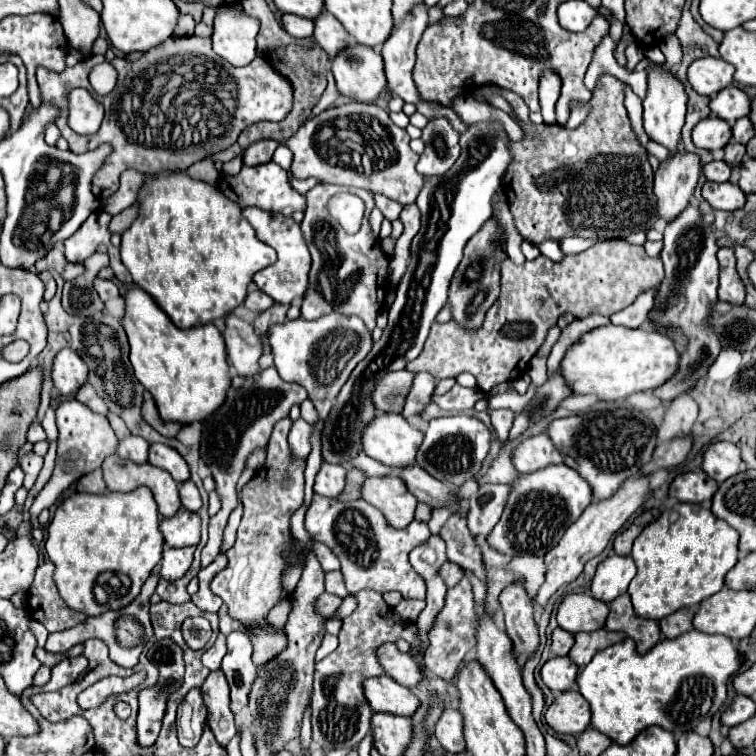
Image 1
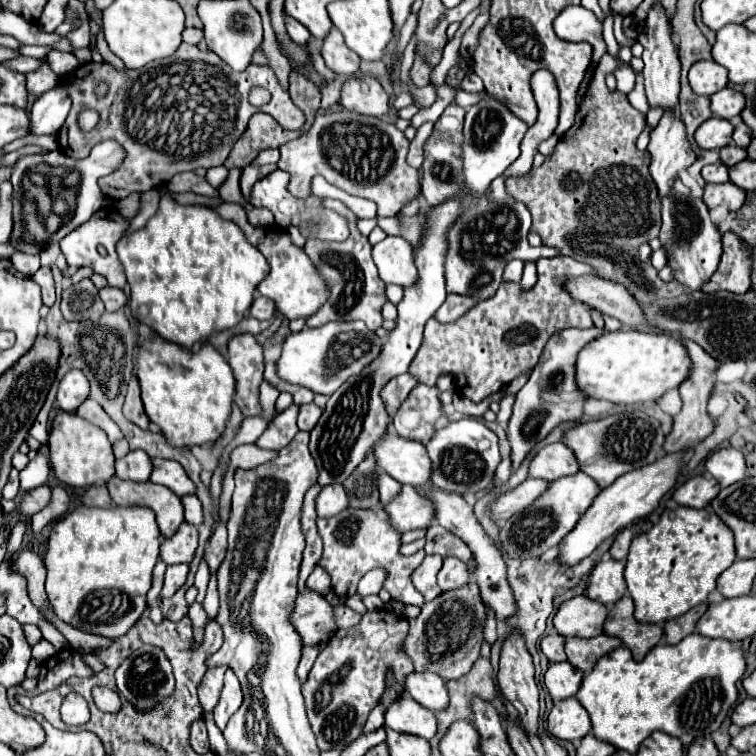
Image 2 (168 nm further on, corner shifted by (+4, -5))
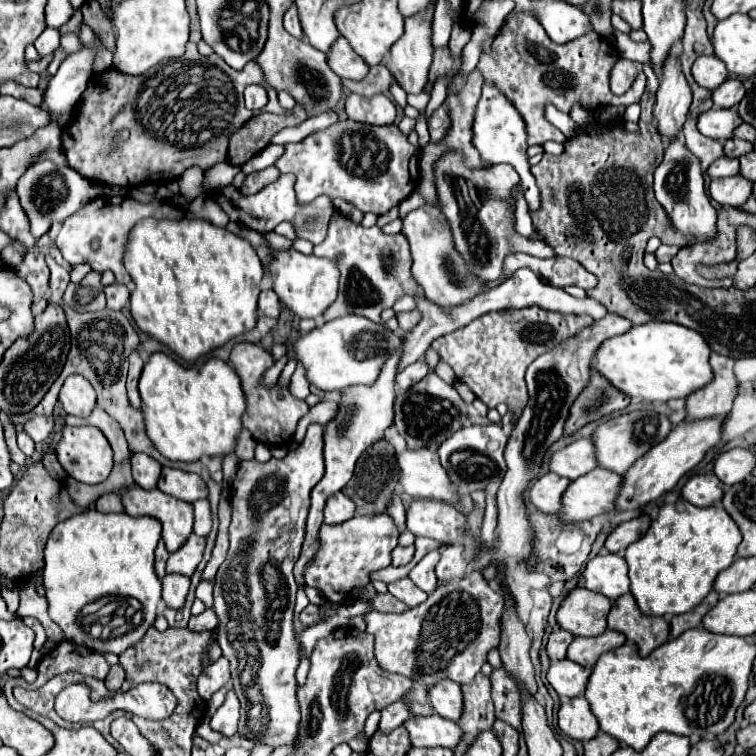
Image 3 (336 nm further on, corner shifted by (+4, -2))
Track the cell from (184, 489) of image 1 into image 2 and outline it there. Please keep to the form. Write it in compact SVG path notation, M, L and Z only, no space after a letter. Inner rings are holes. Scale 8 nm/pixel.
M185 496L183 498L183 506L185 506L185 520L193 526L201 526L203 524L203 508L197 496Z

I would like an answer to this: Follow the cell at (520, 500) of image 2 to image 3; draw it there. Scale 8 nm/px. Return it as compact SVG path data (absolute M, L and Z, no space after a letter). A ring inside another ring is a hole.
M547 473L539 477L527 491L525 501L543 513L555 513L559 509L559 499L567 487L569 479L559 477L555 473Z

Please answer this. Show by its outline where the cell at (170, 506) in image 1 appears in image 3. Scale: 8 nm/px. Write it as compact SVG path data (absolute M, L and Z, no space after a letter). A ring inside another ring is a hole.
M139 485L119 491L125 513L139 517L151 515L163 525L163 541L167 551L177 551L193 531L193 507L187 501L175 499L159 489L143 489Z

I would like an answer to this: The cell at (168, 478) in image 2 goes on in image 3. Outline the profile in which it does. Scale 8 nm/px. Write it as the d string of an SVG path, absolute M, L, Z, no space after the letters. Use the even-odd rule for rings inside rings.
M163 467L157 487L177 499L187 501L187 503L207 497L207 487L199 475L187 473L181 469L173 469L173 467Z

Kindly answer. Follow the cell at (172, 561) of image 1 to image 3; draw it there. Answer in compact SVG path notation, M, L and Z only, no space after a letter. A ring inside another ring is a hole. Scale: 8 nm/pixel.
M169 573L163 577L163 601L171 609L179 609L185 603L185 595L189 591L189 577L179 573Z

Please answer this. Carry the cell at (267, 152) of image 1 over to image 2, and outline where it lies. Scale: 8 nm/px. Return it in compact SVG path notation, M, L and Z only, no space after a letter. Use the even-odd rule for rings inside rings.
M269 164L269 166L245 166L243 168L243 176L241 176L241 194L243 194L243 198L249 202L249 198L251 198L251 186L257 182L257 180L261 180L261 178L265 178L267 174L271 174L273 170L277 170L277 166L275 164Z

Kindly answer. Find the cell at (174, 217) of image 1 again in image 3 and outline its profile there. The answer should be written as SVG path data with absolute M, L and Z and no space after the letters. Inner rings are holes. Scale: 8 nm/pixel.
M143 219L127 239L123 263L131 275L135 289L131 293L131 315L143 333L165 343L185 361L195 361L199 355L221 347L229 339L255 327L259 285L263 265L249 245L225 227L217 227L205 219Z

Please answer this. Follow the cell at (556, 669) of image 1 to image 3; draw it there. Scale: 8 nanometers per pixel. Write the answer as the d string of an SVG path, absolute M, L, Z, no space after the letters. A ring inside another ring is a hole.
M569 659L563 661L553 661L549 671L547 671L547 681L551 683L551 687L565 697L577 697L585 691L587 679L589 679L591 669L577 665Z

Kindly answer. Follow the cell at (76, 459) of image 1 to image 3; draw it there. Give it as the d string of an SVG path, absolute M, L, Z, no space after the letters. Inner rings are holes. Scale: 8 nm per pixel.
M63 427L63 437L55 445L55 453L65 473L81 483L97 485L103 483L113 467L113 451L105 439L105 435L95 427Z

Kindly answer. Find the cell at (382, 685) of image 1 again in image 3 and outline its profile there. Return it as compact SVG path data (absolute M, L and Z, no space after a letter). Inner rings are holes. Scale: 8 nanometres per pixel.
M411 715L403 727L409 733L409 741L415 747L449 747L453 749L461 739L461 731L455 721L447 721L439 715L417 717Z

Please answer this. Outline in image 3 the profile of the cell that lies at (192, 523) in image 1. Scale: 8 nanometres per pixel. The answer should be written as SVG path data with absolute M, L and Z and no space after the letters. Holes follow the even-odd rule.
M191 533L187 541L175 553L169 555L167 573L183 573L191 577L203 557L203 549L205 549L205 539Z

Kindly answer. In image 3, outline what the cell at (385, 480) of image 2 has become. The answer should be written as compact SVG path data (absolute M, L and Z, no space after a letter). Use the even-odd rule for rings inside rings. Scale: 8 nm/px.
M395 493L389 507L387 507L387 513L395 519L395 525L399 527L399 531L405 531L405 507L403 507L403 501L401 501L401 495Z

